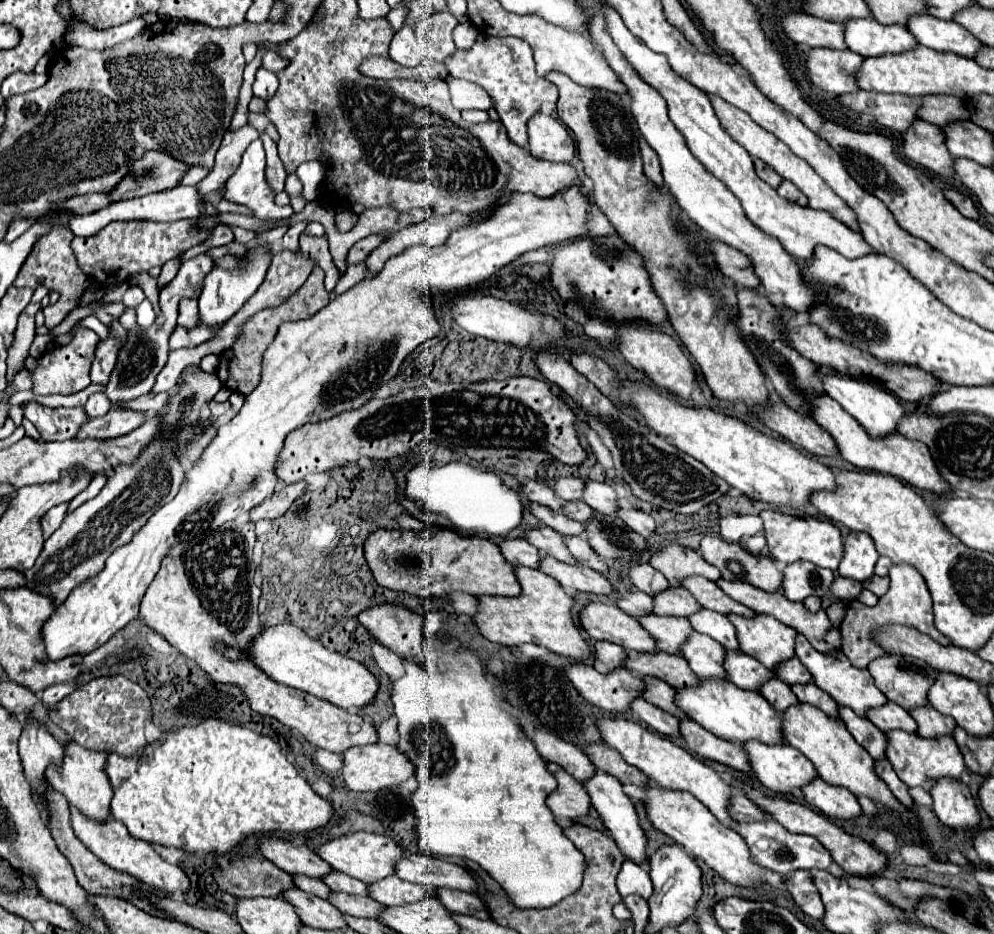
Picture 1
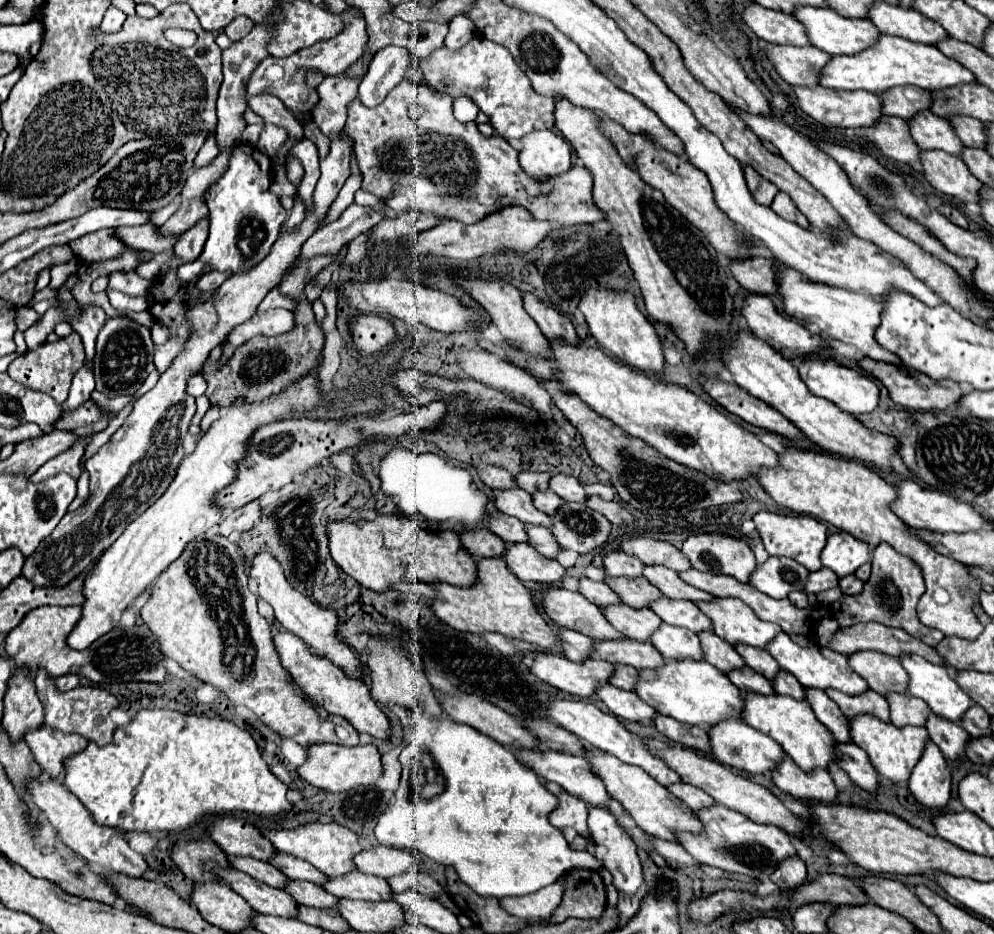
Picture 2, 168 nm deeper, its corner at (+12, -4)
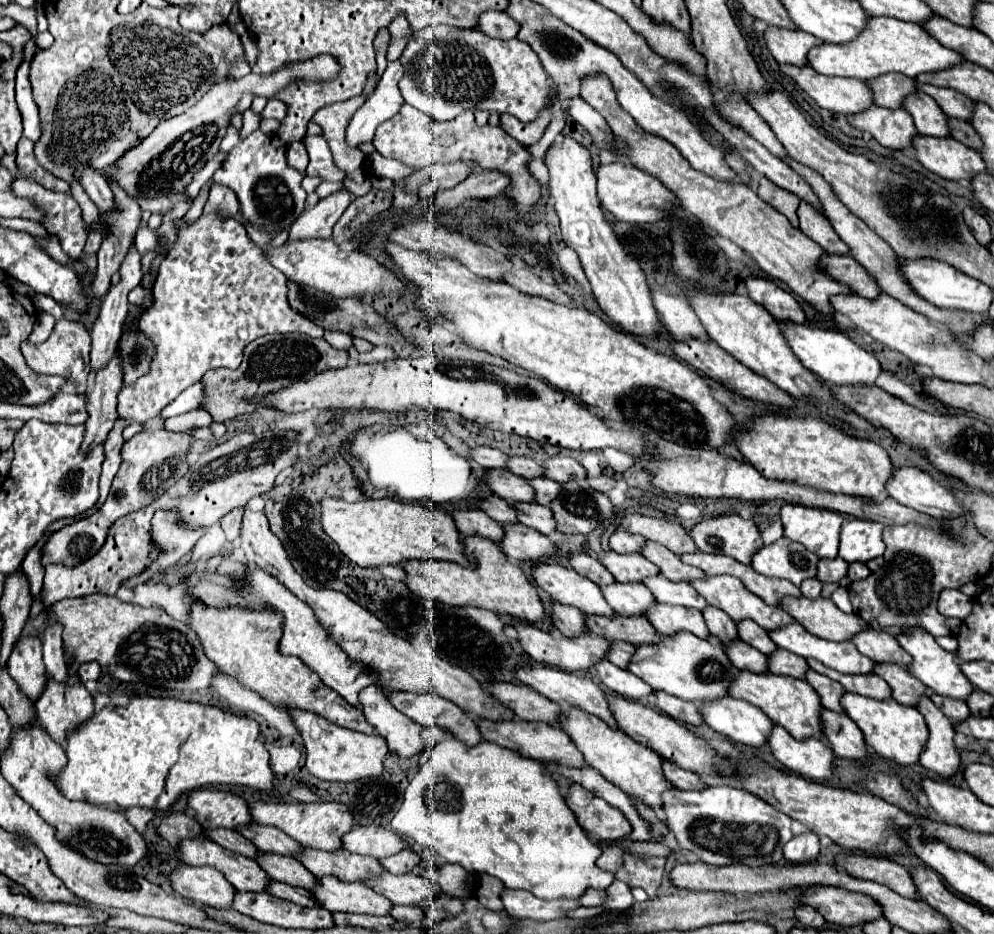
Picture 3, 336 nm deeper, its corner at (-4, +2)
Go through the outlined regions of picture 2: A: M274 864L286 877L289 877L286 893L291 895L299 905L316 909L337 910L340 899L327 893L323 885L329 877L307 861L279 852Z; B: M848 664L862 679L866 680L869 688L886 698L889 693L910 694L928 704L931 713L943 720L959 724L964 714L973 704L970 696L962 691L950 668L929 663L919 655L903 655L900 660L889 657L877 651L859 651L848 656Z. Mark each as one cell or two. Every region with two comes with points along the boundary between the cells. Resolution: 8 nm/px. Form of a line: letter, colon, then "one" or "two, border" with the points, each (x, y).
A: two, border (289, 880), (308, 880), (322, 886)
B: two, border (900, 660), (899, 662), (908, 675), (908, 692)

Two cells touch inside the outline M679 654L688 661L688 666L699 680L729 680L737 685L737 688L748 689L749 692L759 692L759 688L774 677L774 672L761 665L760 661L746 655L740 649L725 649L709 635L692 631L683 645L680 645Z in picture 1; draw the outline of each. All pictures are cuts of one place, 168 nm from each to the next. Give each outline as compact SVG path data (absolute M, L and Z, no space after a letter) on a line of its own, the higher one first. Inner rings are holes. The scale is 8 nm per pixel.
M692 631L680 645L679 654L688 661L688 666L699 680L727 680L725 648L709 635Z
M725 649L724 669L727 680L732 681L737 688L748 689L749 692L759 692L759 688L775 676L771 669L740 649Z

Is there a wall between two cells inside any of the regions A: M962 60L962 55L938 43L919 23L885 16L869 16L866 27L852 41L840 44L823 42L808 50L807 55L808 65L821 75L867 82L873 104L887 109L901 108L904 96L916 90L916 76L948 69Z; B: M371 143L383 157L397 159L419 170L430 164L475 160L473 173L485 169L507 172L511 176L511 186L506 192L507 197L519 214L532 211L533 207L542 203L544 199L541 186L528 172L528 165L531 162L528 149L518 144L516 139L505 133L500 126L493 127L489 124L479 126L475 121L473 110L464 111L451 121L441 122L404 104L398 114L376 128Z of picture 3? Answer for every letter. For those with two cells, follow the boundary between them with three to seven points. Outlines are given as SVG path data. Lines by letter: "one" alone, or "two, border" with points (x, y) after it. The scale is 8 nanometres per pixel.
A: two, border (914, 80), (905, 74), (891, 71), (879, 74), (866, 81)
B: one

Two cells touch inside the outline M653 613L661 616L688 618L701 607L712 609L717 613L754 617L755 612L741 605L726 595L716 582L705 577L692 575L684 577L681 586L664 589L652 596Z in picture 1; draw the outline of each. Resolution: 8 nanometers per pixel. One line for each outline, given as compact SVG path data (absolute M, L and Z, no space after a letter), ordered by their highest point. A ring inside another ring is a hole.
M696 575L684 577L681 587L684 587L684 589L690 592L701 607L712 609L717 611L717 613L723 613L727 616L729 613L735 613L735 615L741 615L747 618L754 617L755 612L752 609L741 605L741 603L726 595L716 585L716 582L709 581L705 577Z
M672 587L652 596L653 613L661 616L688 618L701 606L684 587Z

